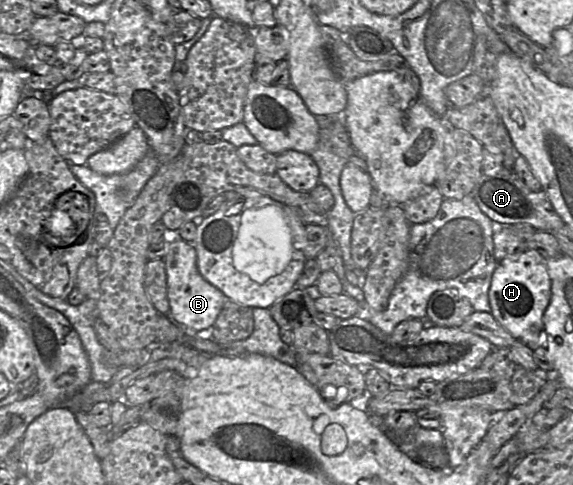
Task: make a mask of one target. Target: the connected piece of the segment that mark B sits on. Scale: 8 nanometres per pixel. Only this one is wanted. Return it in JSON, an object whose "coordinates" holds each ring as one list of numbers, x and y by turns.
{"coordinates":[[181,238,176,239,170,244,169,252,164,260,170,304,168,316,176,324,184,324,196,333,211,328,229,299,200,274,195,247]]}

